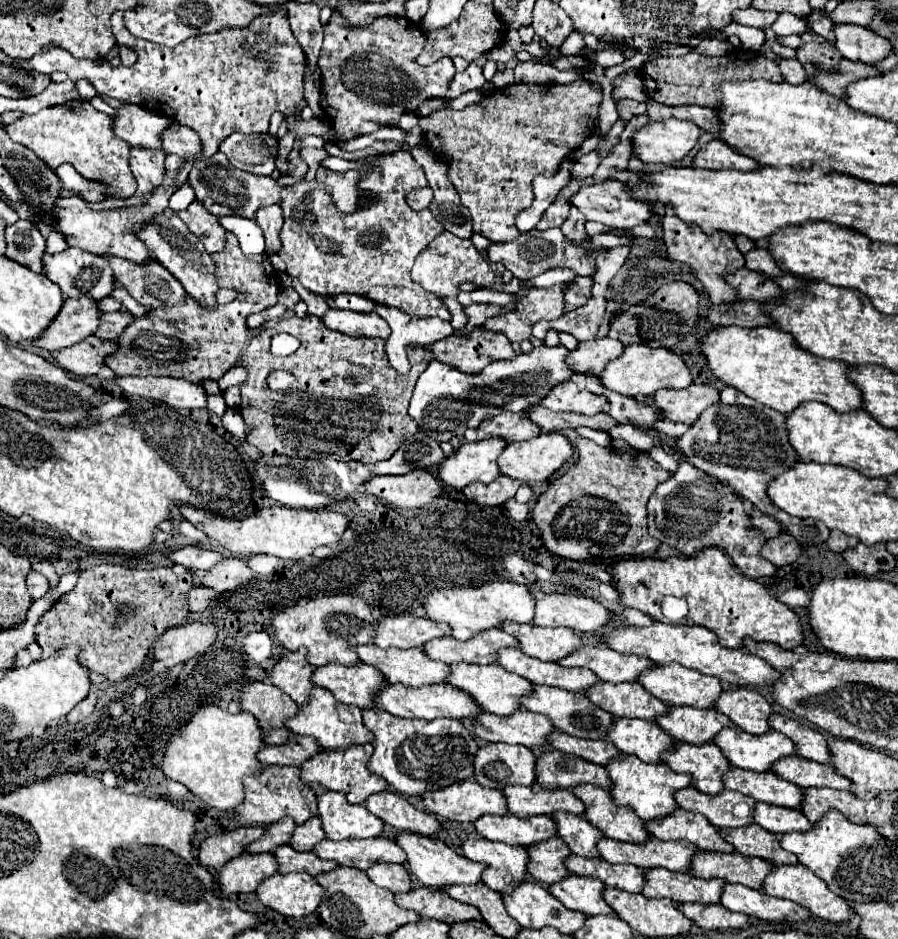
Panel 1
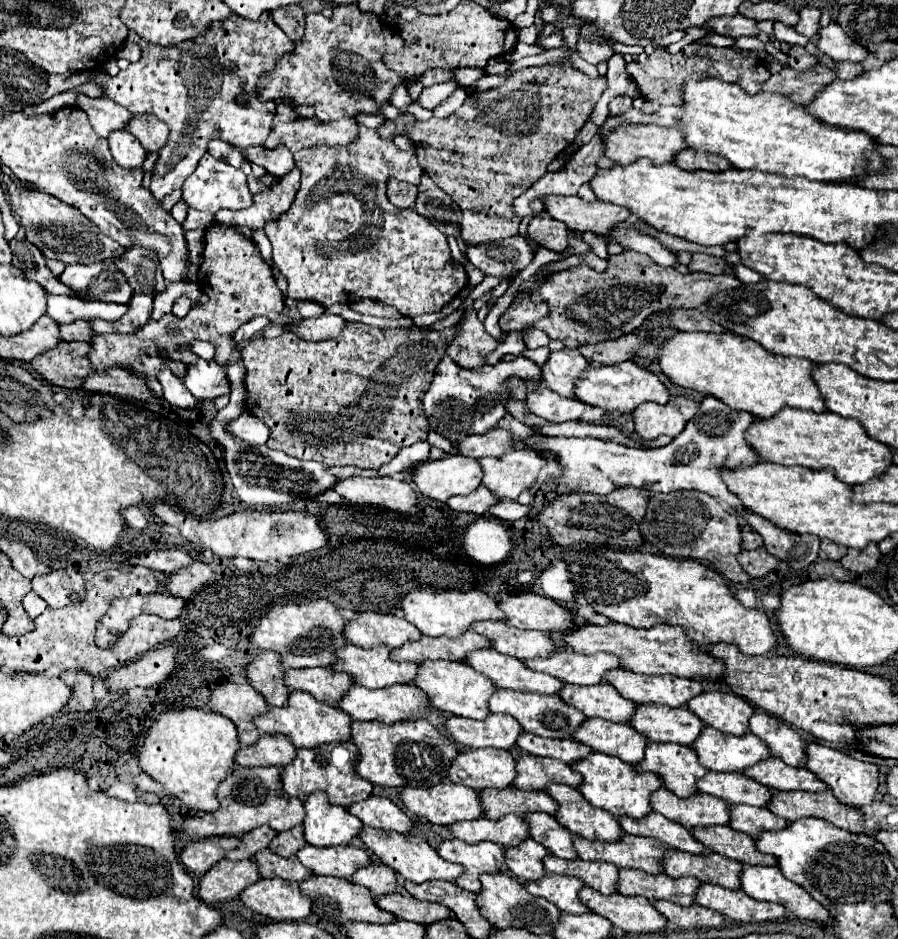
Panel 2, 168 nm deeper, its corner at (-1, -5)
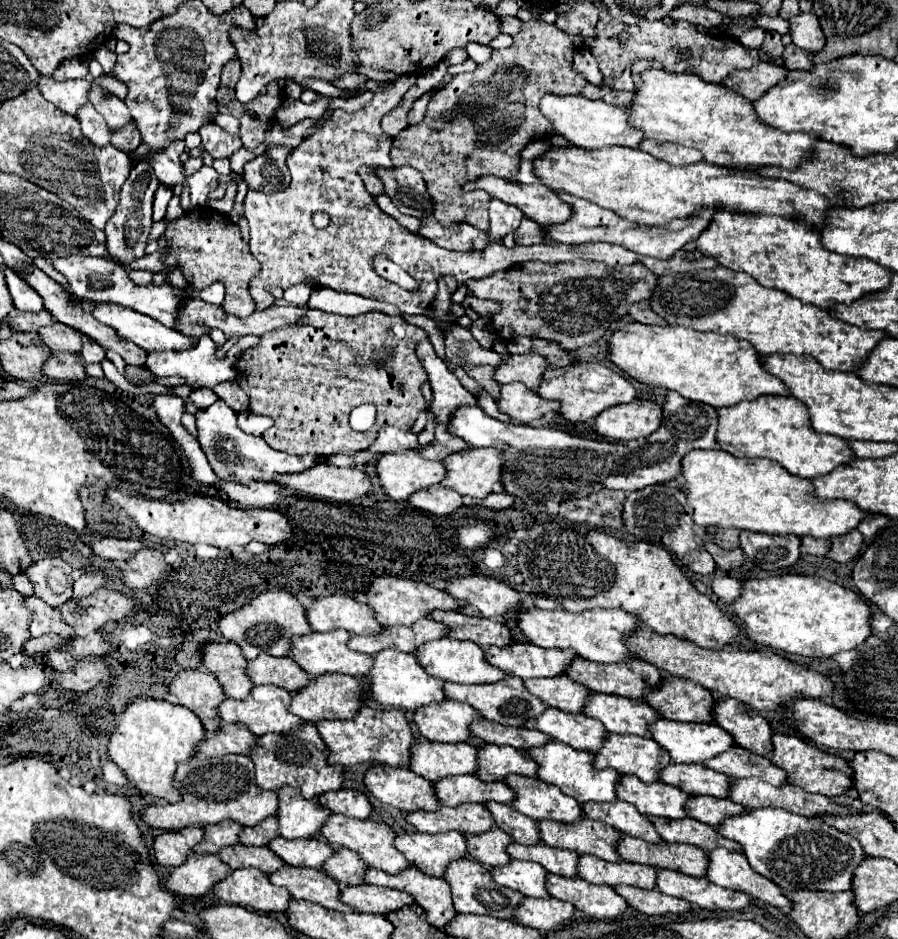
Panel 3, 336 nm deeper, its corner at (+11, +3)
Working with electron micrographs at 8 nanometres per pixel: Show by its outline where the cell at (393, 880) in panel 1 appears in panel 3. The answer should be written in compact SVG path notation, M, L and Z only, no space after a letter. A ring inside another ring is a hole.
M338 848L336 856L326 860L322 870L336 882L352 886L352 884L364 884L368 866L364 864L364 860L360 860L360 856L356 856L356 852L348 848Z

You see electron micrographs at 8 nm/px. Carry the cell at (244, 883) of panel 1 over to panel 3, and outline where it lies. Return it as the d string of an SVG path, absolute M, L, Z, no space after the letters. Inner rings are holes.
M190 854L188 860L174 868L166 888L178 896L204 896L214 884L224 880L232 870L216 854Z

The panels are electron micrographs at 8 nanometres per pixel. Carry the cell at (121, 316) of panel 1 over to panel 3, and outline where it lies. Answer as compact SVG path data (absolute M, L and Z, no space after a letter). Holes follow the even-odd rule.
M14 310L10 316L14 316L14 320L8 320L12 324L12 328L16 330L26 330L26 332L38 332L40 328L54 324L54 316L48 310L42 310L38 314L30 314L30 312L18 312Z

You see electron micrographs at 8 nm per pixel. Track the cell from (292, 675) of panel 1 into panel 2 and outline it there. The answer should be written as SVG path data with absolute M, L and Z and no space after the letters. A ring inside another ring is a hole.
M260 652L244 666L244 670L248 684L264 696L268 706L280 706L284 704L284 700L288 700L290 692L288 688L284 688L284 682L280 680L284 668L274 652Z

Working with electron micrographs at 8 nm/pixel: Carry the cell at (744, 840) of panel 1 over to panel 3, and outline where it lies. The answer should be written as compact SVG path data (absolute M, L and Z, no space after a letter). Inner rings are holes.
M652 818L658 834L667 843L692 844L710 852L716 848L726 848L732 852L742 852L742 847L724 836L714 826L698 822L696 818L682 818L682 820L668 820L668 818Z

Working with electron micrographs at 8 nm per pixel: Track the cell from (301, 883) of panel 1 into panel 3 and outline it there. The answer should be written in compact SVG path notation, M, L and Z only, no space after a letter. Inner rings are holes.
M256 868L232 870L214 886L214 894L226 904L238 904L258 912L284 912L290 902L290 892L274 886L268 874Z

